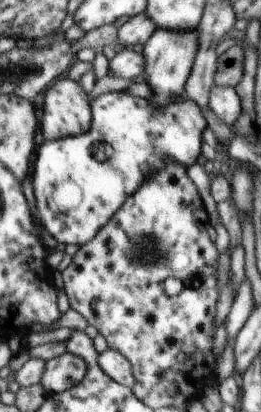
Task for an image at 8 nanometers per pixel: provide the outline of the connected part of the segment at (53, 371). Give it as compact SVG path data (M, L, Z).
M65 353L60 358L46 361L46 367L40 383L44 386L47 394L60 395L81 382L81 359L81 356Z

